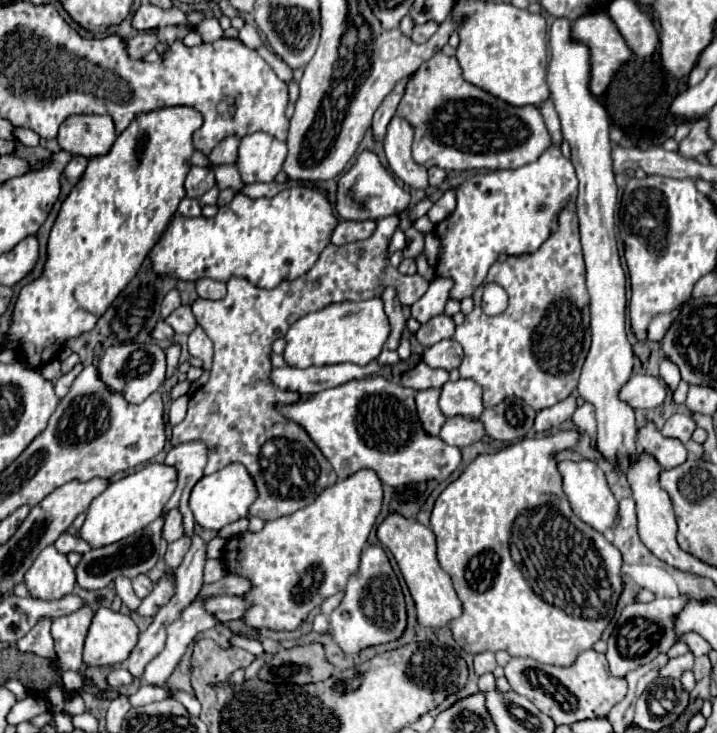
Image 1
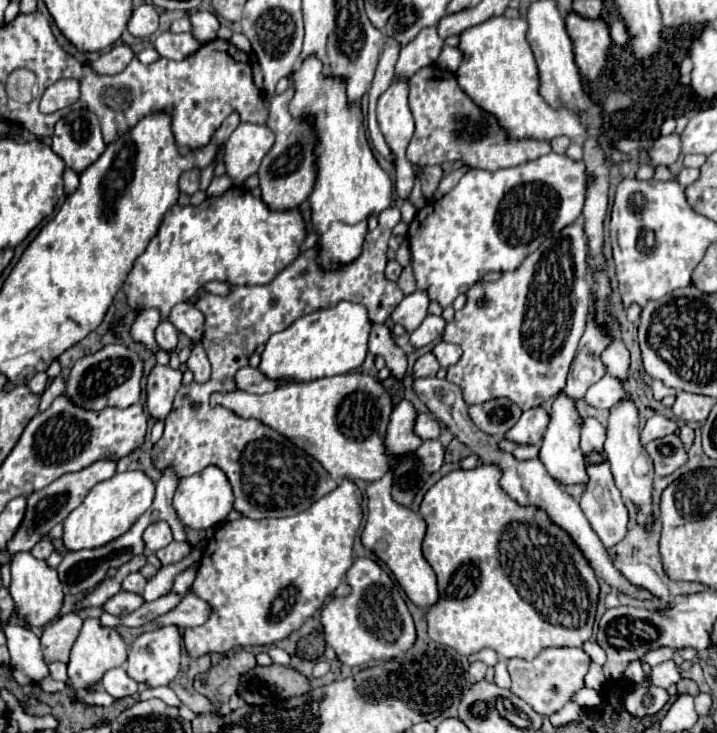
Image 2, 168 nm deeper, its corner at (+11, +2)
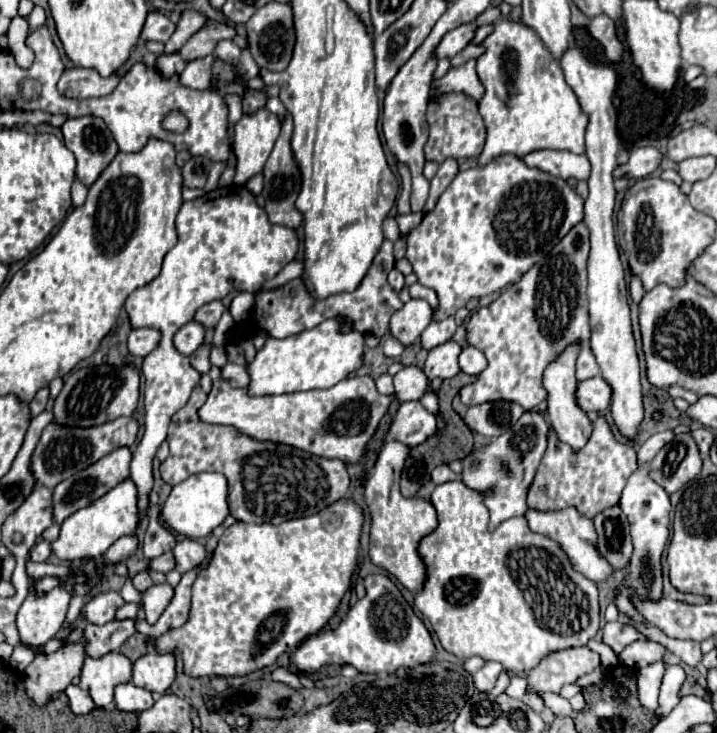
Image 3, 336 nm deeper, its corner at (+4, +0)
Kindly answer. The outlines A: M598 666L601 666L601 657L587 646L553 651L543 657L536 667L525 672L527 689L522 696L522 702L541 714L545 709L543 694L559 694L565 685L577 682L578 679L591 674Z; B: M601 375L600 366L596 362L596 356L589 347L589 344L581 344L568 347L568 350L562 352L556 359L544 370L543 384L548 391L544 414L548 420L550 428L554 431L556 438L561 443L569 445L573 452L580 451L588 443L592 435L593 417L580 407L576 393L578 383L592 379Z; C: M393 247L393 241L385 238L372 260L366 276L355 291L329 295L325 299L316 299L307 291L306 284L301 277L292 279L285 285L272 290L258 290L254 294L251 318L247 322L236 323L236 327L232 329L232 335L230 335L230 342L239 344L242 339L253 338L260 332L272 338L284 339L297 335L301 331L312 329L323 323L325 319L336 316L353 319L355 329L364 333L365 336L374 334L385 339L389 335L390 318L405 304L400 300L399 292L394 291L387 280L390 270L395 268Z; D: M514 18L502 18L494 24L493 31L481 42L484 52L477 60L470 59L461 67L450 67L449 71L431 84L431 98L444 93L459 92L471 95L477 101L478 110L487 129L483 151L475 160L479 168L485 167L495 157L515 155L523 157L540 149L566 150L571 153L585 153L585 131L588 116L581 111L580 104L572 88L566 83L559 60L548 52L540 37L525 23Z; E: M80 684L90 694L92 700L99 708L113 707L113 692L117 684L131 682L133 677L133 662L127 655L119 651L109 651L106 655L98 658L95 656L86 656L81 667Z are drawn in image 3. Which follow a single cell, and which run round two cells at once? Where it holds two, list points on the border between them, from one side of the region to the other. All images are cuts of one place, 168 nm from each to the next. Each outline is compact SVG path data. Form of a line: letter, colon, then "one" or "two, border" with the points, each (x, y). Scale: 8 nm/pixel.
A: one
B: two, border (581, 346), (574, 364), (574, 376), (579, 381)
C: one
D: two, border (476, 60), (476, 77), (483, 87), (478, 102)
E: one

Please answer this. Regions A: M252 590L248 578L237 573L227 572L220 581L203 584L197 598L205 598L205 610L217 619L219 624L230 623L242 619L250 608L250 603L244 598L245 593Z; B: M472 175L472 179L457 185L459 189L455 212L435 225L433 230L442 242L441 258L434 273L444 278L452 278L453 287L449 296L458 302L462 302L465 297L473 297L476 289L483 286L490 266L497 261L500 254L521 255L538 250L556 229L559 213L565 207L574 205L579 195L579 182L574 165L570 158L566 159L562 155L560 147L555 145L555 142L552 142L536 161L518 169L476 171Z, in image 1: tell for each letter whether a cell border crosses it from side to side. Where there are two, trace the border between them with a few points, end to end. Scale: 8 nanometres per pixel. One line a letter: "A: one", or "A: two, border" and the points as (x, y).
A: two, border (243, 596), (217, 594), (206, 599)
B: one

